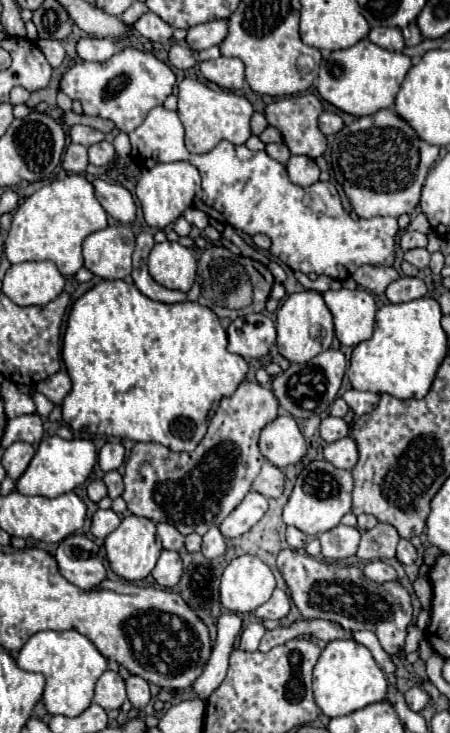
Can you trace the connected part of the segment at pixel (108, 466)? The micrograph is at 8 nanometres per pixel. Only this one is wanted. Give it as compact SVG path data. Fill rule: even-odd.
M106 443L98 453L98 463L100 463L100 469L104 473L118 469L124 463L124 447L122 447L122 443Z

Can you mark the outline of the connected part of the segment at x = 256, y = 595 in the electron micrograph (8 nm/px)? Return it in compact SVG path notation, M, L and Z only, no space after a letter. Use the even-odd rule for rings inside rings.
M254 555L236 557L222 573L220 601L232 613L250 613L266 603L276 587L270 567Z

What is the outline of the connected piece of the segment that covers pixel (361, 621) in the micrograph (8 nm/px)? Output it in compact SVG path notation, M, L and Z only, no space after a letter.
M284 549L278 555L278 569L290 589L290 597L304 619L326 619L340 623L350 631L372 631L380 645L390 655L404 649L404 639L412 623L410 593L398 583L374 583L364 577L360 567L334 567L294 549Z

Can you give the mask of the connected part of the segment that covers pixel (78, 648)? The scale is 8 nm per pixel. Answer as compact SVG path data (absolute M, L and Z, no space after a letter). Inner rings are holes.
M42 631L32 635L18 655L18 667L24 671L42 673L46 677L46 689L42 701L52 715L76 717L84 713L94 697L94 685L106 671L106 657L96 645L82 633L70 631Z

